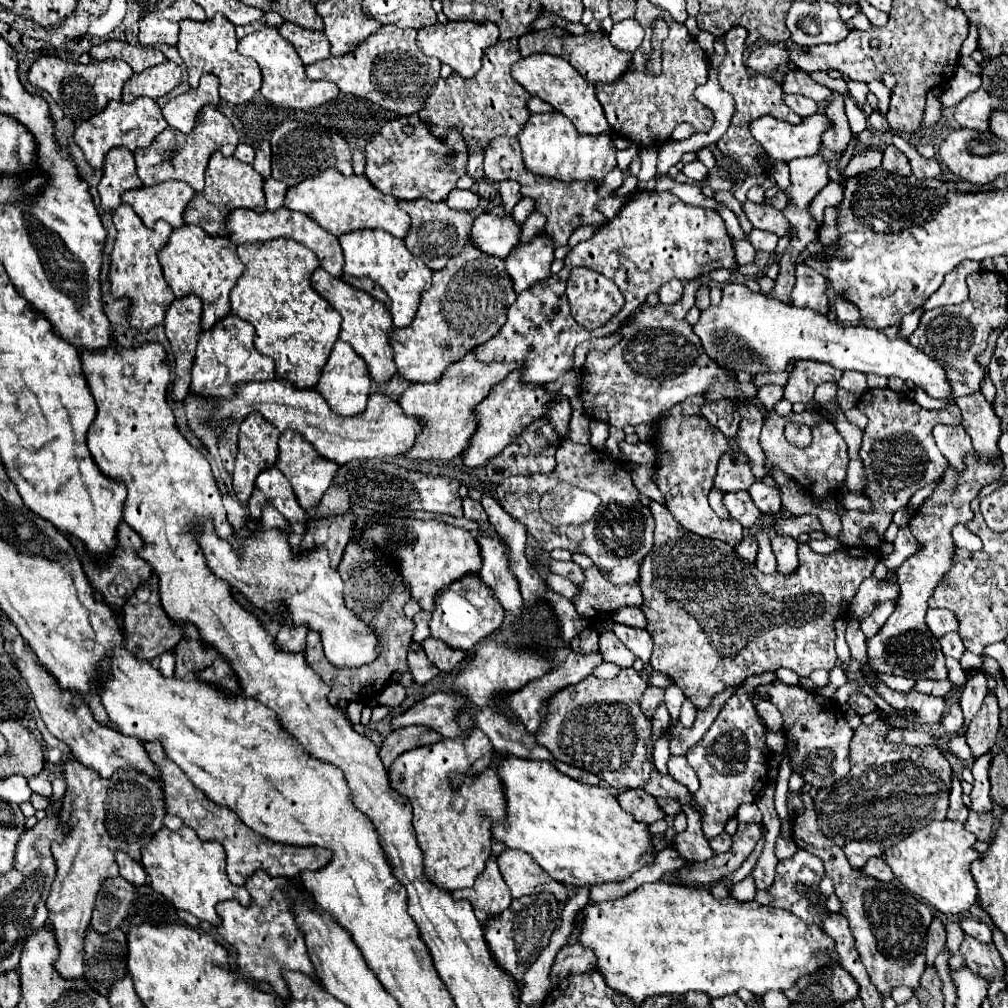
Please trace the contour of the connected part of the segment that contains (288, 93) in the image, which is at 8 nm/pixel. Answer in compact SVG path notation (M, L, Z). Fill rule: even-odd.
M265 26L263 30L257 30L253 34L247 34L243 40L239 40L237 48L243 56L253 58L263 74L263 86L261 94L273 102L275 106L291 108L291 110L309 110L317 108L333 98L337 98L339 88L333 82L313 82L305 74L305 66L301 64L301 58L297 56L295 48L289 44L289 40L283 40L283 36L273 26Z

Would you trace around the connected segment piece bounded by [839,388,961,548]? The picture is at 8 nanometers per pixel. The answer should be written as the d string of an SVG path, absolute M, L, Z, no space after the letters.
M875 388L867 390L861 398L857 408L869 418L869 424L863 434L863 446L861 446L861 458L867 472L867 486L865 496L869 496L875 504L873 514L863 512L843 512L843 532L839 540L849 546L865 546L863 534L865 528L871 528L881 542L885 542L885 530L891 524L893 512L903 508L909 498L925 488L927 484L935 482L941 472L949 466L947 458L941 454L933 440L933 426L935 424L961 424L961 412L955 404L949 404L949 408L943 410L925 410L917 402L907 402L899 392L891 388Z

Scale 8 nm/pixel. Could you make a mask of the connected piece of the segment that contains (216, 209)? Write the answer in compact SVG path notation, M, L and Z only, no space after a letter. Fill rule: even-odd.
M215 152L205 170L205 188L193 194L183 212L185 224L195 224L203 228L209 236L227 236L225 216L229 214L229 210L235 208L249 208L255 212L267 210L263 196L263 178L255 172L251 164L245 164L233 156L225 158L221 152Z

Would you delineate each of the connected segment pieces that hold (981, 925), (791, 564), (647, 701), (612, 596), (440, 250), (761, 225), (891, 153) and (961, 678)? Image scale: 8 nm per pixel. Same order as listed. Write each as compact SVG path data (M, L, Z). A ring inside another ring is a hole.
M977 918L961 920L961 928L963 928L963 932L967 936L973 936L973 938L977 938L981 942L991 942L991 928L985 922L977 920Z
M777 534L773 540L773 552L775 552L775 558L777 558L777 570L783 572L783 574L789 574L797 568L797 548L799 548L799 542L791 536L783 536L783 534Z
M649 686L645 690L645 696L641 698L641 708L645 712L645 716L649 716L649 712L655 712L655 708L665 702L665 688L655 688L655 686Z
M595 566L585 570L585 584L581 584L581 594L573 598L577 612L591 618L593 610L597 616L605 616L607 612L615 612L621 606L639 606L643 602L643 594L639 582L613 586L609 584Z
M399 200L399 208L403 208L411 216L411 228L405 236L405 246L419 256L431 270L441 270L469 240L469 224L473 218L469 212L459 212L449 208L445 202L429 202L421 200Z
M745 202L743 210L747 214L747 218L753 222L755 228L759 230L767 230L767 232L775 232L777 236L789 234L789 222L783 216L783 212L775 210L773 206L765 206L765 204L755 204L755 202Z
M889 144L889 146L883 150L881 168L887 170L887 172L891 172L891 174L911 176L911 166L909 166L907 156L905 156L901 150L897 150L893 144Z
M947 658L947 670L949 670L949 680L961 688L965 684L965 672L963 672L961 664L953 658Z

